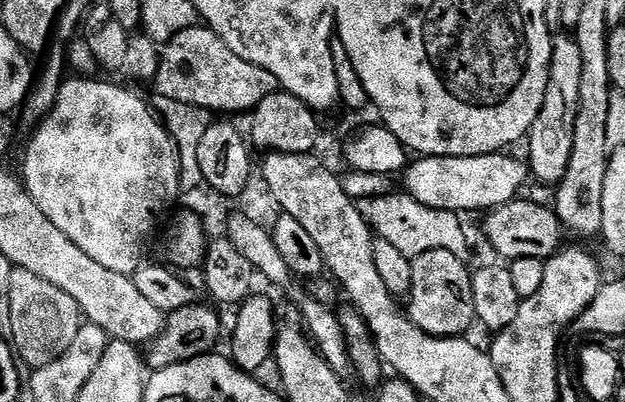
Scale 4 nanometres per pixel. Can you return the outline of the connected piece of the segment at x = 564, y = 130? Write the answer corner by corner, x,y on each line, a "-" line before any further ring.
556,34
552,41
552,64
547,67
547,88
541,113
533,121
529,132
531,159
529,171
543,183
557,185
569,169
569,157
573,154
573,129
577,121
579,94
581,93
581,49
570,34

